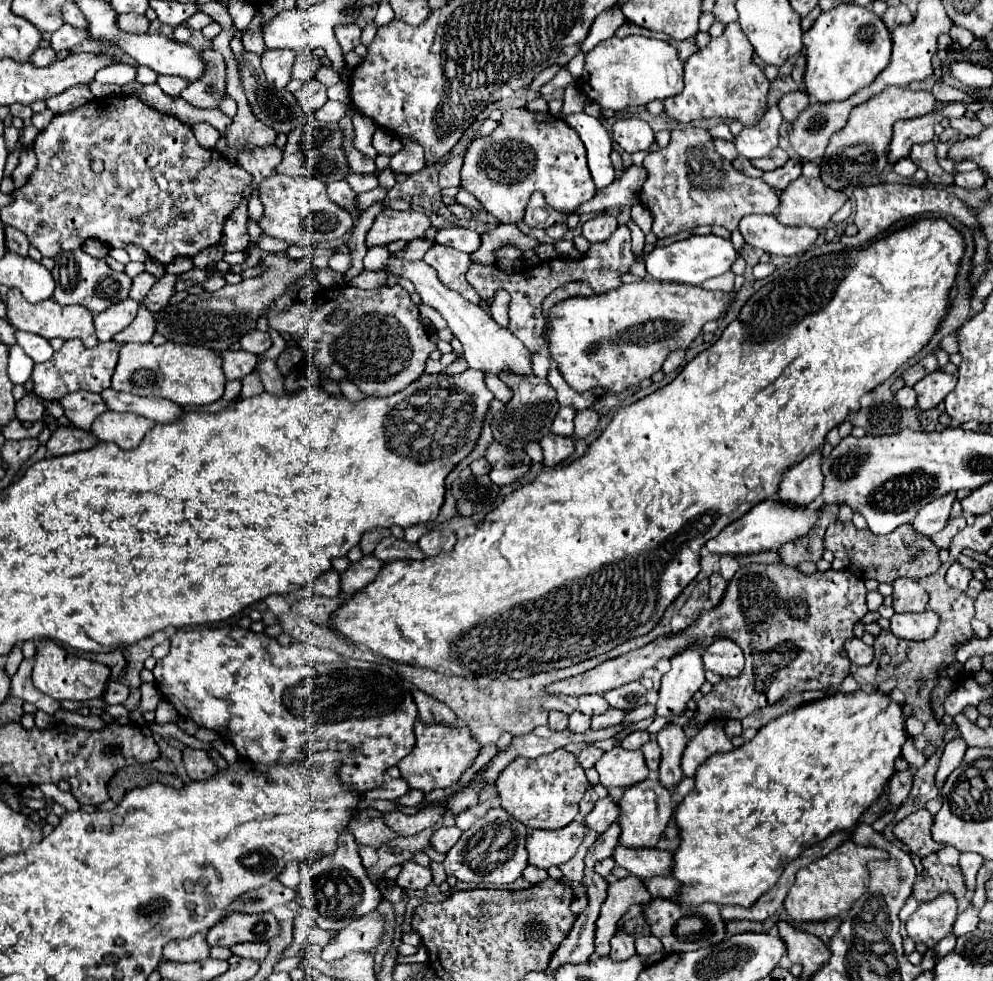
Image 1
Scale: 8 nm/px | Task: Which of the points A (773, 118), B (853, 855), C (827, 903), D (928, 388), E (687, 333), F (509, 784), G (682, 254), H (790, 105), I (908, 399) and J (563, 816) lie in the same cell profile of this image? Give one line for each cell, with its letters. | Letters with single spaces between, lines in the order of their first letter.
A
B C
D
E
F J
G
H
I

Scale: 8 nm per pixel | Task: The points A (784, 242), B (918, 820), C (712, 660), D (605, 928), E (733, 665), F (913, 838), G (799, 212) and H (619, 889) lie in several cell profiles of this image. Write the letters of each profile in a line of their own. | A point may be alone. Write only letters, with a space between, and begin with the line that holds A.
A
B F
C E
D H
G

